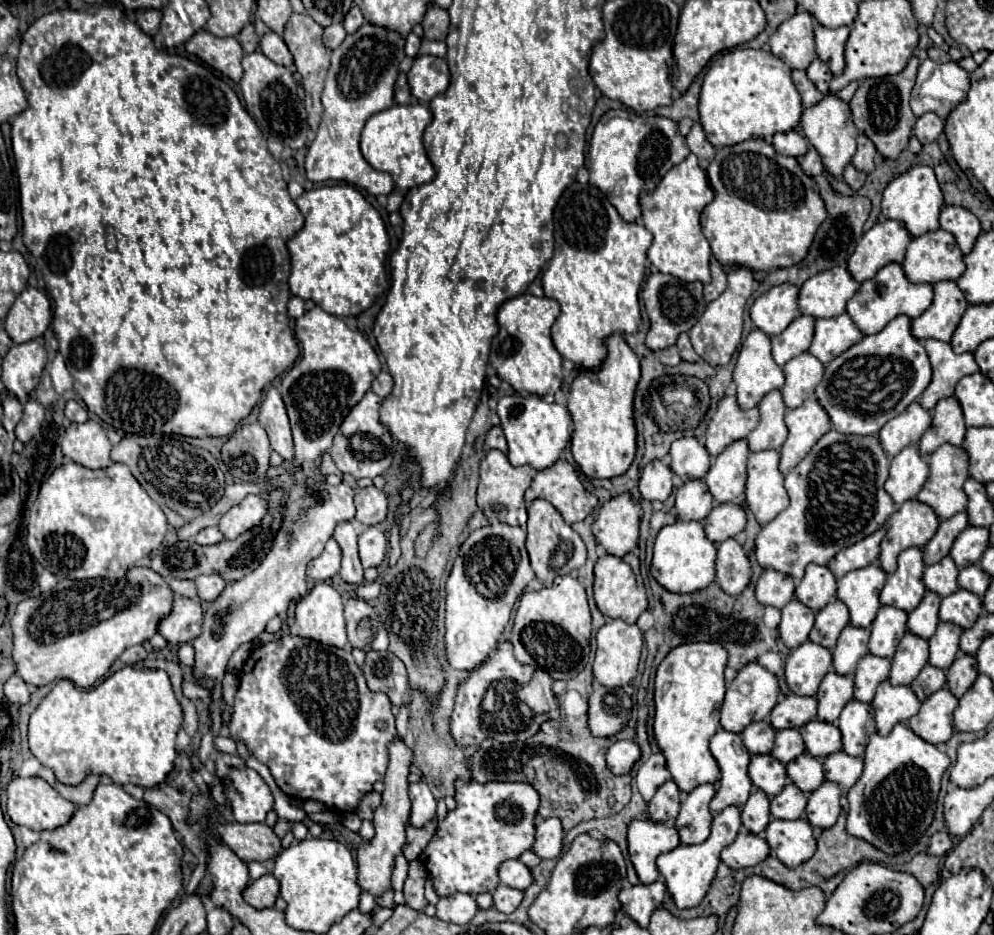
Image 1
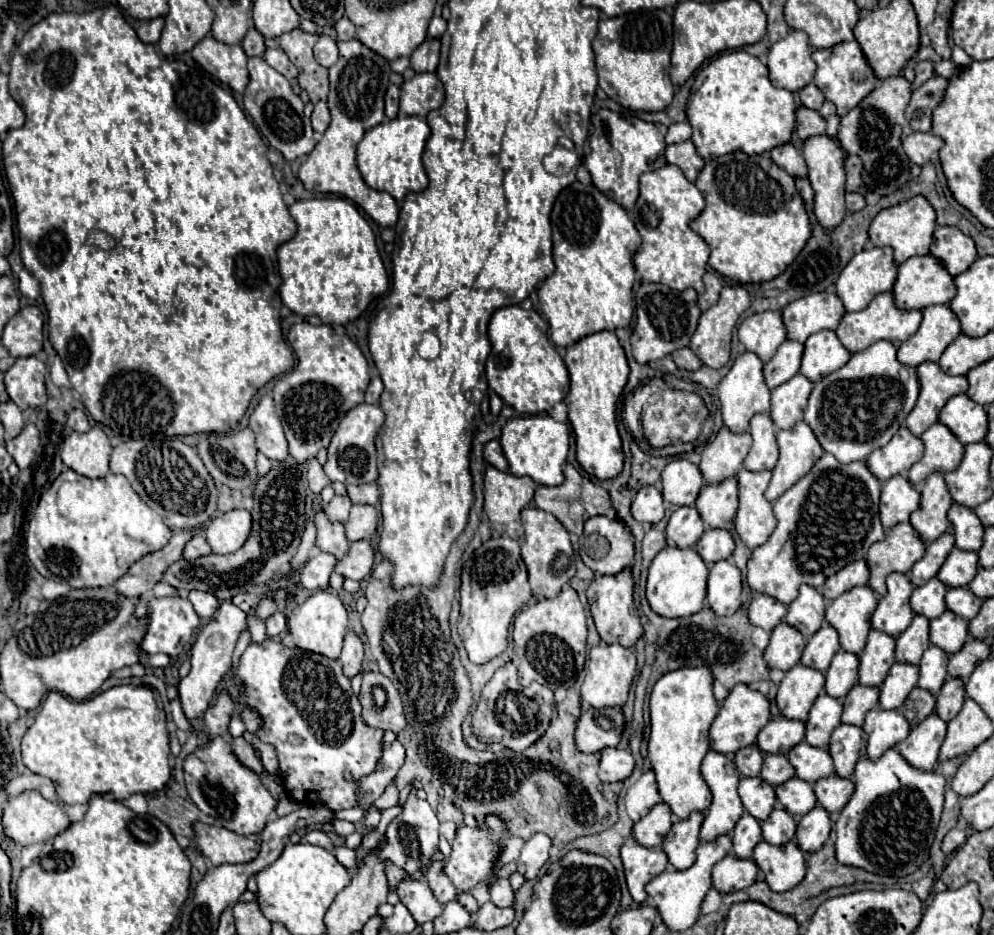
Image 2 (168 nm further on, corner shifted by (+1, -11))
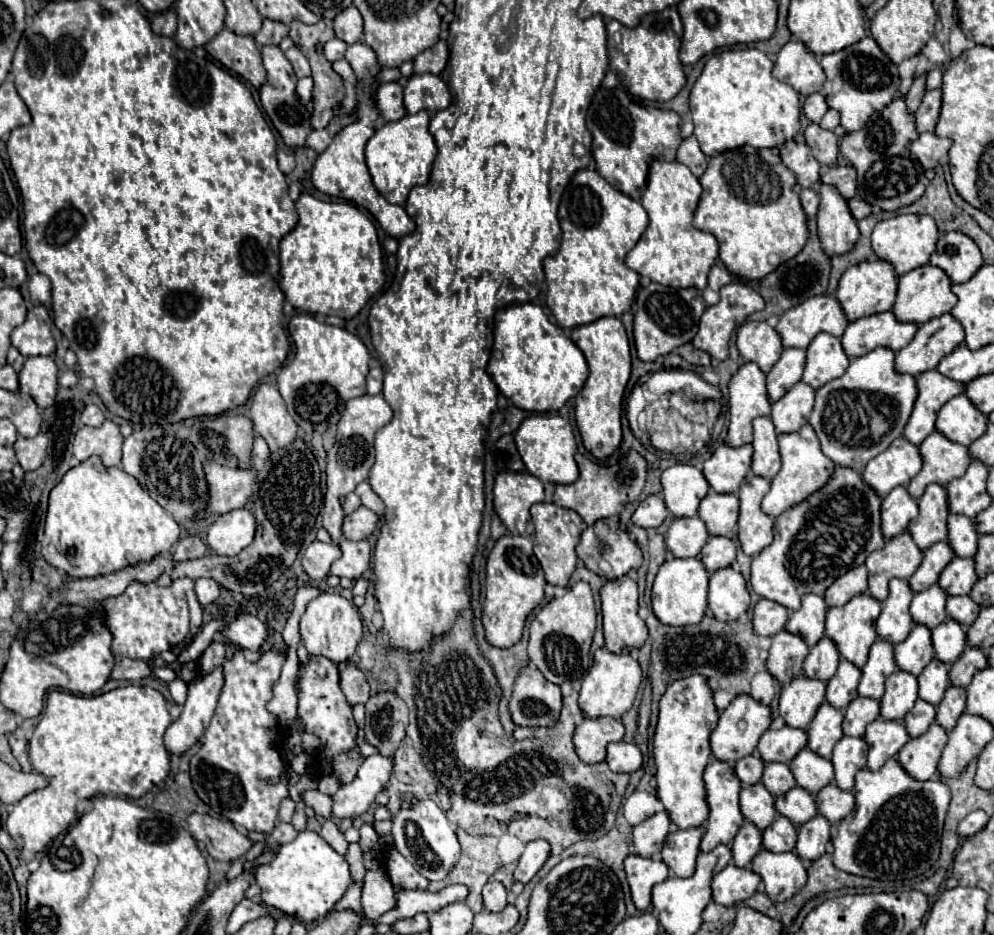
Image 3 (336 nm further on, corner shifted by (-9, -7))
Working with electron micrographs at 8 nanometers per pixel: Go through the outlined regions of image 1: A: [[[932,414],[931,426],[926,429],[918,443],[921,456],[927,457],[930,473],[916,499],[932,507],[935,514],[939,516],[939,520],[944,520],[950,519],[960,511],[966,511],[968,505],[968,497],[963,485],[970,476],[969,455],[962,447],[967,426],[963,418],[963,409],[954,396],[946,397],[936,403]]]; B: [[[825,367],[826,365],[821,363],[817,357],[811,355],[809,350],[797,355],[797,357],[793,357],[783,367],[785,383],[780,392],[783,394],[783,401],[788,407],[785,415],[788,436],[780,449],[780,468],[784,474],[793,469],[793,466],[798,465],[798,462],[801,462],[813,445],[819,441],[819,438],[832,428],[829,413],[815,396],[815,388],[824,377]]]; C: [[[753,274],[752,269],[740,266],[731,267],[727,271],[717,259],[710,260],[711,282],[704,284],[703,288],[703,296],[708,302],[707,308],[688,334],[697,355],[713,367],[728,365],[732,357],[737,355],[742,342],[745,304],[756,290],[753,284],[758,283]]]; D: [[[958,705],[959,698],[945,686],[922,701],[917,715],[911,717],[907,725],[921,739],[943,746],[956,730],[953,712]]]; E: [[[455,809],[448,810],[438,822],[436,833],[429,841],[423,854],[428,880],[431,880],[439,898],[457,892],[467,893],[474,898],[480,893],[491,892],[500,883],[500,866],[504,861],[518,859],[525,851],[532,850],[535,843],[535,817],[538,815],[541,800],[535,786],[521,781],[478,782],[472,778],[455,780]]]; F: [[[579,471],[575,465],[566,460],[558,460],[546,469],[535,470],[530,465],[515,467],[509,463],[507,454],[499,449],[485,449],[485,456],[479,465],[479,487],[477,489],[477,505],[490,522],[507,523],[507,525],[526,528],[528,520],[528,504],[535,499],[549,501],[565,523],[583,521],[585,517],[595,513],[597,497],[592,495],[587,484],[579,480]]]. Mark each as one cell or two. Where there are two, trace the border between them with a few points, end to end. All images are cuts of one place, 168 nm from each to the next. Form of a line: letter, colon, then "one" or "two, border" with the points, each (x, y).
A: two, border (961, 446), (945, 442), (927, 457)
B: two, border (814, 396), (810, 396), (796, 407), (788, 409)
C: two, border (727, 271), (727, 284), (725, 288), (713, 300), (708, 302)
D: one
E: one
F: two, border (537, 470), (523, 493), (523, 499), (527, 504)

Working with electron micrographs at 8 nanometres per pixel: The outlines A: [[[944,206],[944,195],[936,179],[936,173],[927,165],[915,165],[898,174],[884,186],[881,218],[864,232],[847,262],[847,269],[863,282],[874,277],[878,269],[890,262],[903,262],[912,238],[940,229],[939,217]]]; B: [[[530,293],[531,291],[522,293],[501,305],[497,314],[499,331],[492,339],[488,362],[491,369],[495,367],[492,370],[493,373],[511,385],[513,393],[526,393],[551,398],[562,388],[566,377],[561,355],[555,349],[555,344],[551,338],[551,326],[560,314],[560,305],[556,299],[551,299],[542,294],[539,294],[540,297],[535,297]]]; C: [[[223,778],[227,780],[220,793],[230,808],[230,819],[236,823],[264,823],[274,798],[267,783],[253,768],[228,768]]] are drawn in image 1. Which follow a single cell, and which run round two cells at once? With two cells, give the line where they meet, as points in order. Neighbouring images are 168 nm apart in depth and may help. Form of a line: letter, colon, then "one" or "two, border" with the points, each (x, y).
A: two, border (881, 216), (884, 215), (901, 220), (912, 237)
B: one
C: one

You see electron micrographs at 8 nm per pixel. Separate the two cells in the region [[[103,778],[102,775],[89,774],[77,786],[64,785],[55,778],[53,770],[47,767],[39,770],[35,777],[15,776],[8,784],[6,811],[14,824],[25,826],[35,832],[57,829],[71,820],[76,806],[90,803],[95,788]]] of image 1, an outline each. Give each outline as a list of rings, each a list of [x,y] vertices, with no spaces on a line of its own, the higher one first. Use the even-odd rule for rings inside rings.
[[[47,767],[39,770],[39,772],[36,773],[36,776],[41,776],[45,781],[48,781],[49,785],[57,790],[57,793],[60,793],[65,799],[72,801],[75,807],[90,803],[91,799],[93,799],[95,788],[104,778],[102,775],[89,774],[88,777],[85,777],[77,786],[64,785],[64,783],[60,783],[59,780],[55,778],[53,770],[48,769]]]
[[[41,776],[11,778],[8,784],[6,811],[14,824],[25,826],[35,832],[57,829],[66,825],[74,815],[75,806],[49,785]]]

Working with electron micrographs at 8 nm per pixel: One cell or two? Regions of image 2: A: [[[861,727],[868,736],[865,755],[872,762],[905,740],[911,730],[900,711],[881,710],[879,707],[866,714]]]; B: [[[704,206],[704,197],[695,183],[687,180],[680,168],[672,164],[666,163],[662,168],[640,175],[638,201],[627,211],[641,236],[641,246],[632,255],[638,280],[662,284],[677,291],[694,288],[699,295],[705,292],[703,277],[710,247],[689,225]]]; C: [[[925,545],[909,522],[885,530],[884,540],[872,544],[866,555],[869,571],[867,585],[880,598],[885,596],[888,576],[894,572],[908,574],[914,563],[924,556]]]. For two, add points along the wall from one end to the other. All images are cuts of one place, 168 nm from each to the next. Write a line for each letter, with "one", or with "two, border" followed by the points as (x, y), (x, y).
A: one
B: one
C: one

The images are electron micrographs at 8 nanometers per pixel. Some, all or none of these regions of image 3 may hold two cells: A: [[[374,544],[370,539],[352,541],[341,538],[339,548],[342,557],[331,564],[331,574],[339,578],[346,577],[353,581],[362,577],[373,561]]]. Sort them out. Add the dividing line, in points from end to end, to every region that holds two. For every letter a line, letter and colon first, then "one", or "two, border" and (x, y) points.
A: one

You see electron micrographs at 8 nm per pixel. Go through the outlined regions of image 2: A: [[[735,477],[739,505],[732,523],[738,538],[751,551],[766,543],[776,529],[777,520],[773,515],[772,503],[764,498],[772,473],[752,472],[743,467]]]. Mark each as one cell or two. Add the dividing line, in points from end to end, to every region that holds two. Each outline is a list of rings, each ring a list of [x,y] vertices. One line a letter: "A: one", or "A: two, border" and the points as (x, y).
A: one

